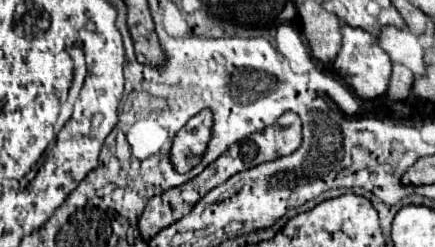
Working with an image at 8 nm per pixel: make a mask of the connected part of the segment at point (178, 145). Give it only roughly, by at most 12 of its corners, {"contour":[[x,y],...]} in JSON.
{"contour":[[204,109],[176,133],[170,153],[178,173],[200,163],[212,137]]}

